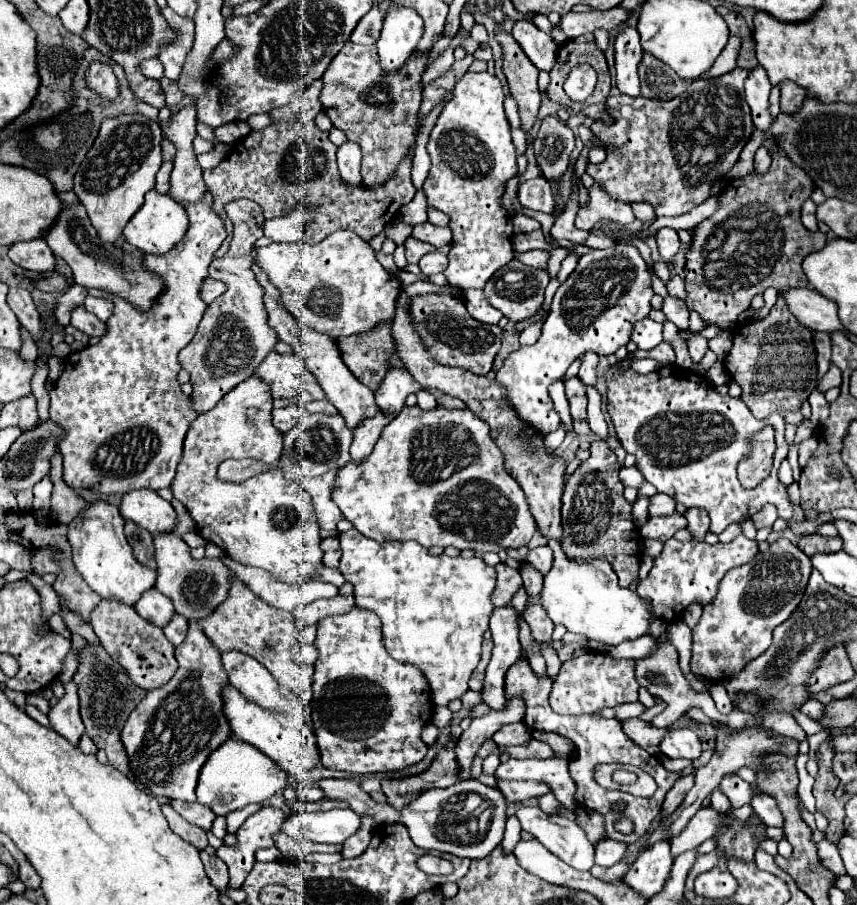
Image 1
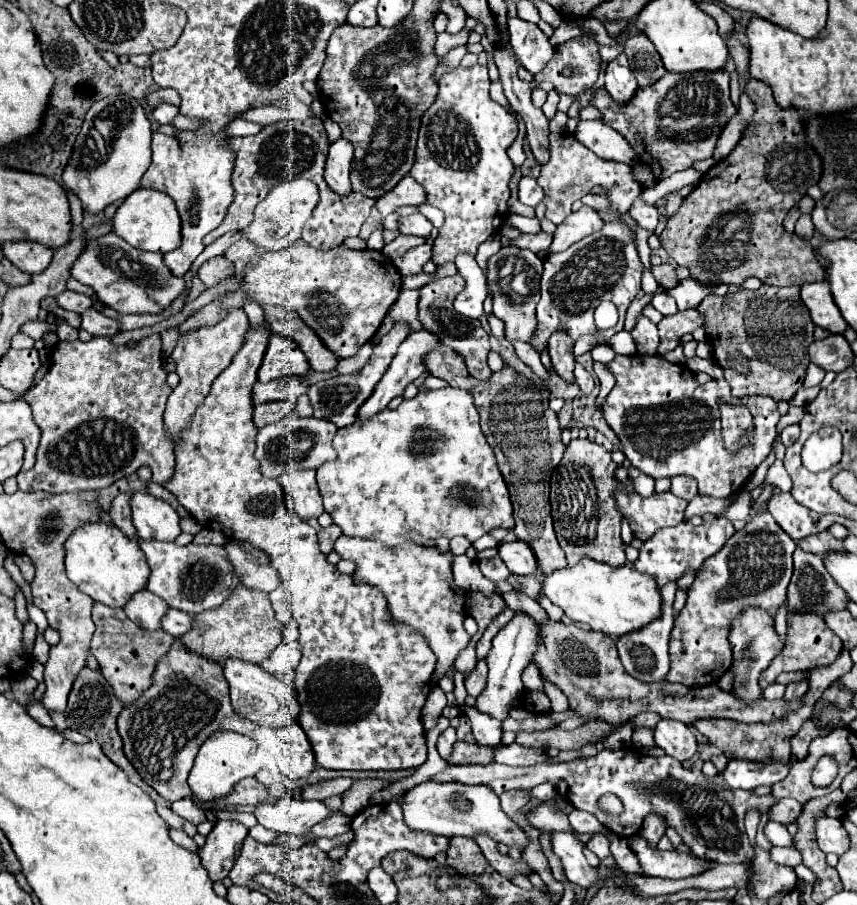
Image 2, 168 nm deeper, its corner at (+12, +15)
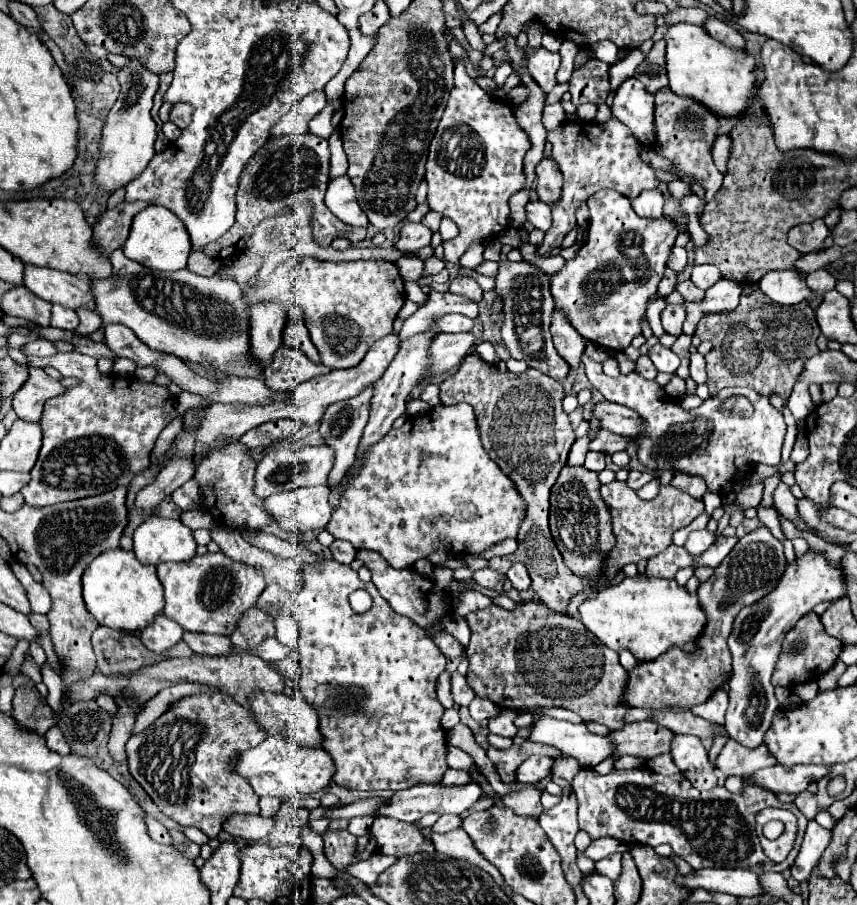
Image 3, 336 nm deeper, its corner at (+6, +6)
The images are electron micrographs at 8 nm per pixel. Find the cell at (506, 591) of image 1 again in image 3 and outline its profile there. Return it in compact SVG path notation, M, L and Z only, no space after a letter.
M486 567L486 569L476 571L472 577L474 577L474 581L480 587L486 587L486 589L492 589L496 593L502 593L502 579L504 579L504 575L496 575L492 569Z

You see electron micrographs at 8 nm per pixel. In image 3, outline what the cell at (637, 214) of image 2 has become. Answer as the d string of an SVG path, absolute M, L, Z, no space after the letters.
M646 189L642 191L634 201L632 207L640 217L662 217L662 207L664 207L664 197L660 189Z

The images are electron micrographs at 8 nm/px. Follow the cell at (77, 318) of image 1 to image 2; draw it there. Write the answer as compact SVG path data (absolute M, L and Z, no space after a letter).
M88 308L86 312L82 312L82 328L92 336L114 336L120 332L118 320L104 316L96 308Z

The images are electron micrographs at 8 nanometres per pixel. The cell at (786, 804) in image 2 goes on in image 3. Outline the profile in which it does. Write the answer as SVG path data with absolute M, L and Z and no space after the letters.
M814 819L808 823L806 835L804 835L804 841L802 841L802 849L800 849L796 863L792 867L792 877L796 881L809 879L812 867L816 867L816 861L820 859L820 853L830 843L830 837L832 837L832 833L824 827L820 827Z

